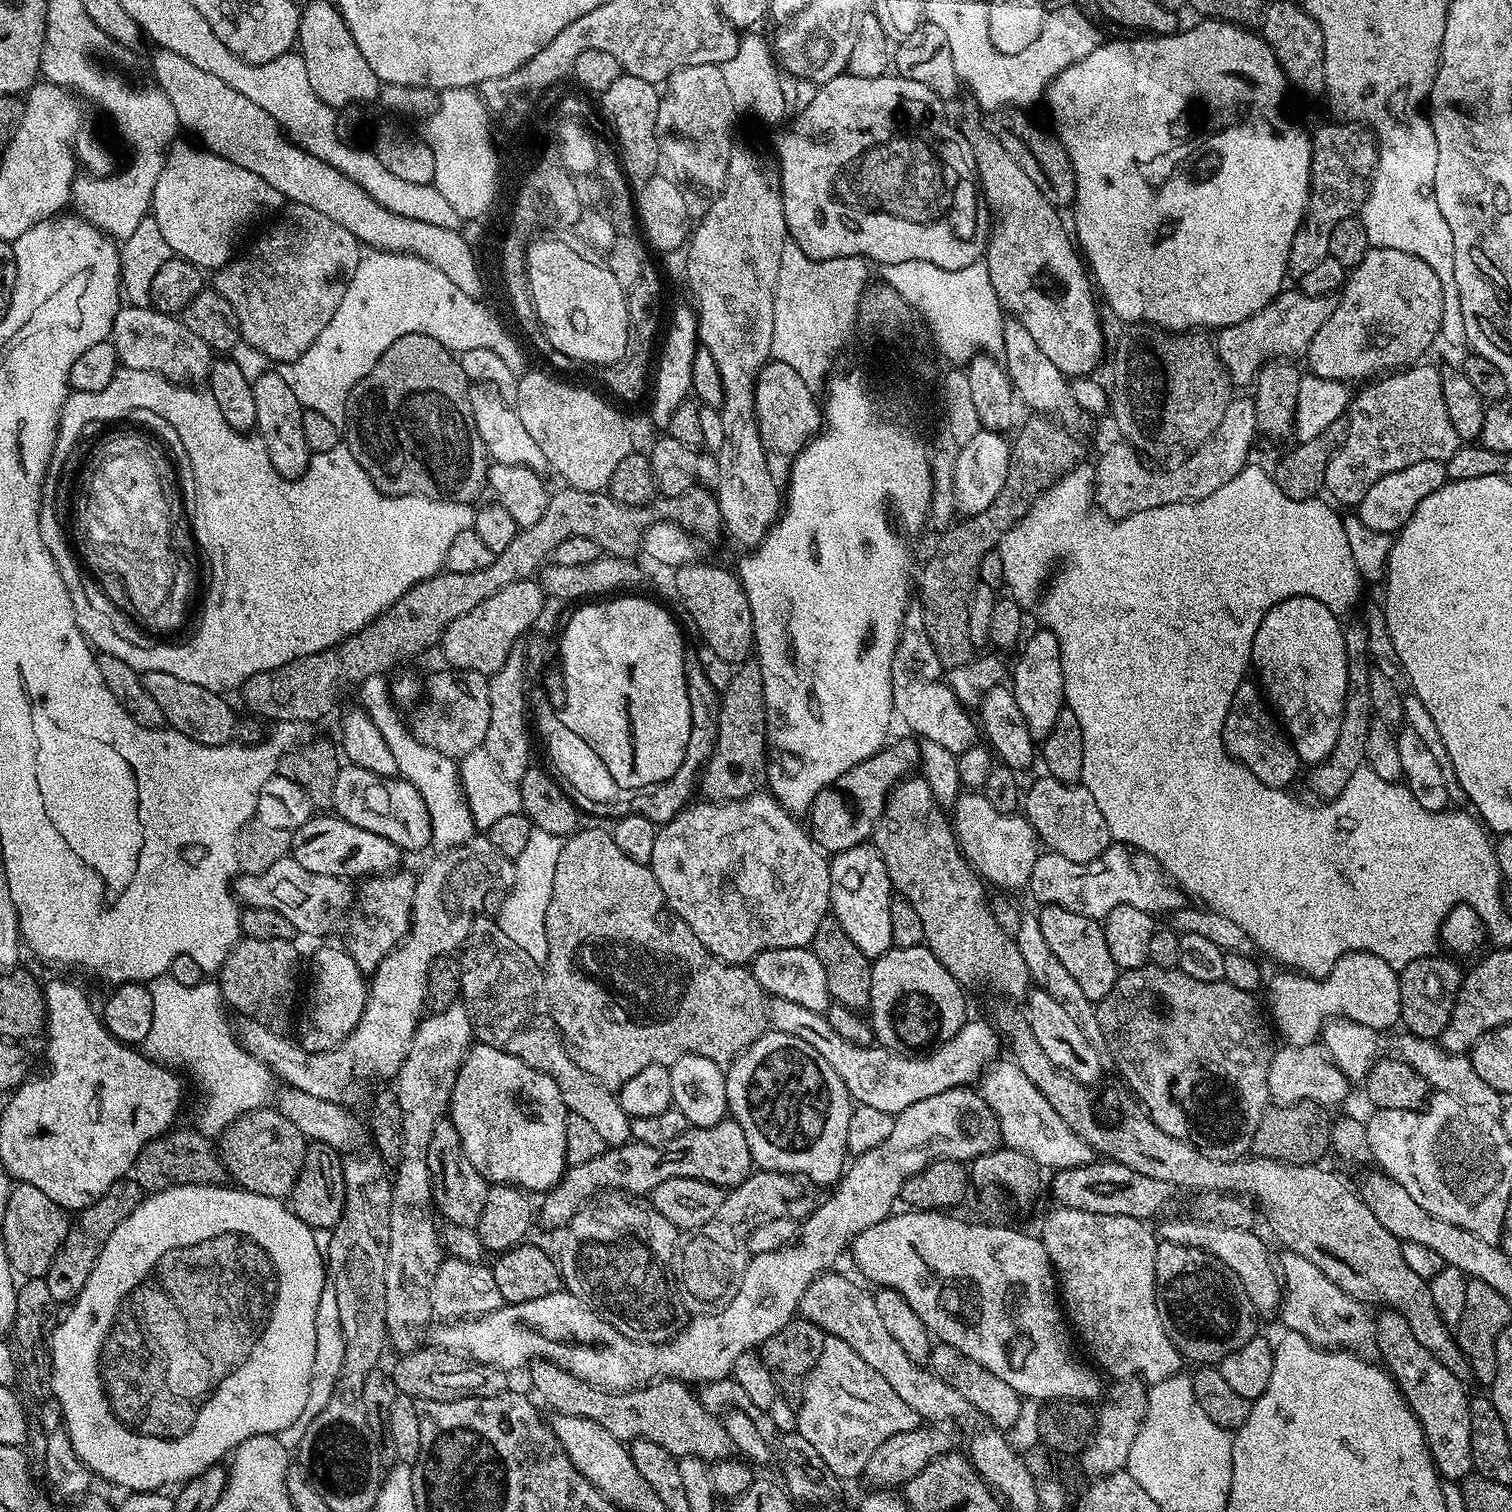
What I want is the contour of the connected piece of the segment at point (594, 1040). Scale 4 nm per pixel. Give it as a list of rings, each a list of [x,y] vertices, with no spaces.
[[[581,827],[564,840],[562,854],[558,854],[558,867],[554,870],[554,890],[550,898],[550,906],[546,906],[546,946],[548,947],[548,962],[543,965],[544,981],[546,982],[546,994],[550,1002],[550,1010],[554,1022],[560,1031],[560,1037],[564,1039],[564,1049],[590,1074],[599,1084],[606,1088],[619,1090],[624,1083],[634,1078],[636,1074],[648,1066],[662,1064],[670,1066],[678,1058],[683,1056],[701,1056],[710,1058],[716,1064],[727,1066],[731,1064],[742,1050],[746,1050],[755,1042],[762,1033],[769,1031],[768,1001],[764,987],[756,981],[751,967],[738,964],[725,964],[698,938],[693,931],[682,922],[676,922],[673,928],[664,928],[660,921],[660,911],[665,911],[666,901],[662,894],[662,886],[658,886],[658,878],[654,878],[651,867],[646,864],[634,862],[618,850],[618,842],[614,842],[611,831],[605,828]]]

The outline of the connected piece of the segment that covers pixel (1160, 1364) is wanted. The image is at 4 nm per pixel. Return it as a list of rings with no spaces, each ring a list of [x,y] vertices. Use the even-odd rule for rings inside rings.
[[[1053,1207],[1053,1212],[1044,1220],[1044,1225],[1038,1229],[1040,1241],[1046,1246],[1046,1254],[1052,1263],[1052,1271],[1058,1281],[1059,1291],[1062,1293],[1062,1304],[1066,1309],[1067,1319],[1074,1329],[1075,1335],[1084,1339],[1086,1347],[1092,1351],[1092,1356],[1114,1377],[1117,1381],[1140,1381],[1151,1386],[1162,1382],[1162,1378],[1170,1378],[1175,1372],[1181,1371],[1182,1357],[1179,1350],[1166,1338],[1166,1330],[1162,1330],[1162,1322],[1158,1318],[1158,1306],[1156,1305],[1156,1275],[1154,1274],[1154,1258],[1156,1257],[1157,1237],[1148,1229],[1149,1225],[1143,1220],[1134,1218],[1122,1218],[1114,1214],[1090,1214],[1086,1210],[1074,1210],[1073,1208]]]

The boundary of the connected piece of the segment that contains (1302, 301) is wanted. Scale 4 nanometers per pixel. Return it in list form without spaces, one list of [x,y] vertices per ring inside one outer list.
[[[1299,290],[1288,291],[1281,291],[1269,304],[1262,306],[1262,310],[1250,314],[1250,318],[1242,318],[1242,322],[1234,322],[1215,333],[1216,353],[1233,385],[1251,385],[1261,368],[1270,360],[1303,357],[1314,334],[1318,334],[1318,330],[1326,326],[1326,318],[1334,314],[1337,301],[1335,295],[1308,296]]]

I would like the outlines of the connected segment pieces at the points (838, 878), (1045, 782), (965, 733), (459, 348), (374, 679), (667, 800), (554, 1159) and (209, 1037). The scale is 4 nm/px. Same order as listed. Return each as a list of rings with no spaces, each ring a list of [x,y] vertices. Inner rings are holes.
[[[867,843],[859,844],[845,852],[831,857],[830,870],[830,912],[854,941],[854,946],[869,958],[886,954],[893,947],[890,934],[890,902],[894,889],[886,866],[879,852]]]
[[[1040,774],[1023,793],[1022,815],[1030,822],[1045,849],[1062,854],[1062,858],[1070,858],[1070,862],[1090,862],[1103,855],[1113,843],[1106,818],[1102,818],[1102,810],[1098,810],[1098,802],[1094,802],[1094,794],[1079,782],[1067,784],[1053,776]]]
[[[919,606],[909,607],[900,628],[900,641],[892,663],[892,706],[895,715],[899,719],[901,716],[913,732],[909,733],[921,741],[938,742],[938,746],[957,754],[978,742],[977,721],[948,685],[946,669],[934,650],[926,630],[924,610]]]
[[[365,251],[358,262],[358,270],[354,270],[354,278],[350,278],[350,286],[346,286],[346,294],[342,294],[338,310],[334,310],[334,318],[326,322],[326,330],[318,334],[310,350],[301,355],[304,359],[304,380],[320,380],[320,376],[324,376],[324,408],[332,408],[328,400],[336,400],[336,404],[340,404],[340,400],[346,400],[352,387],[363,376],[370,374],[374,362],[378,362],[378,358],[386,354],[390,345],[398,342],[398,338],[415,332],[442,342],[442,346],[457,354],[466,350],[489,348],[506,362],[513,374],[519,373],[525,367],[523,350],[504,329],[503,322],[492,316],[491,310],[483,308],[480,302],[477,297],[458,290],[458,286],[454,286],[454,282],[450,282],[450,278],[446,278],[446,274],[438,270],[438,266],[430,266],[430,262],[426,262],[421,256],[410,256],[407,252]],[[332,368],[336,368],[336,388],[328,388],[328,384],[332,384]]]
[[[385,673],[370,675],[358,686],[360,692],[361,709],[365,711],[374,726],[386,738],[386,746],[390,746],[390,754],[394,754],[396,771],[405,780],[409,780],[422,794],[422,802],[426,802],[426,810],[430,814],[432,823],[431,847],[436,850],[457,848],[472,839],[474,825],[471,811],[465,804],[464,790],[460,780],[460,769],[457,761],[446,754],[438,754],[430,746],[415,739],[411,731],[400,721],[396,711],[397,707],[391,697],[391,683]]]
[[[692,646],[685,649],[684,669],[687,674],[687,690],[690,694],[691,732],[686,746],[686,755],[681,766],[666,783],[653,789],[649,797],[637,798],[635,802],[621,802],[613,806],[610,812],[613,817],[642,816],[654,822],[657,826],[668,824],[683,811],[691,801],[691,794],[695,793],[697,780],[707,764],[710,754],[716,749],[718,736],[718,714],[720,713],[721,693],[715,688],[711,678],[706,674],[699,654]]]
[[[473,1043],[458,1070],[448,1112],[458,1138],[462,1138],[466,1158],[492,1184],[515,1184],[529,1193],[543,1194],[564,1177],[568,1107],[562,1102],[562,1094],[558,1094],[558,1086],[546,1074],[526,1066],[526,1062],[494,1046]]]
[[[165,974],[147,981],[150,998],[154,998],[154,1022],[150,1022],[150,1034],[146,1034],[142,1051],[144,1055],[149,1056],[157,1064],[164,1065],[165,1068],[185,1068],[192,1075],[192,1080],[200,1091],[200,1105],[196,1108],[194,1127],[203,1136],[216,1138],[226,1133],[240,1116],[245,1116],[256,1108],[265,1107],[273,1099],[274,1077],[271,1069],[249,1054],[236,1039],[230,1020],[228,1024],[229,1013],[226,1011],[219,983],[212,981],[211,984],[210,980],[205,978],[198,986],[182,986],[182,982],[175,980],[171,974]]]

